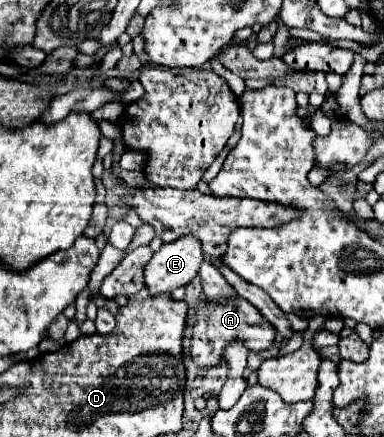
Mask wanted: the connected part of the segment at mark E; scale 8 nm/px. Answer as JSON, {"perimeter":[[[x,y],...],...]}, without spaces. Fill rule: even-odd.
{"perimeter":[[[185,237],[177,243],[165,243],[145,265],[145,289],[149,295],[163,295],[185,287],[197,275],[201,261],[203,251],[197,239]]]}

